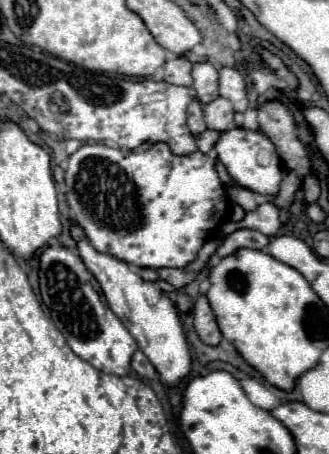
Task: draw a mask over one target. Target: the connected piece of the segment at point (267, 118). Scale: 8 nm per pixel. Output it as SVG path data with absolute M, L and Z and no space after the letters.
M278 100L266 102L258 110L258 124L260 130L276 144L278 156L288 170L306 176L310 172L310 162L302 142L296 136L296 126L290 110L280 104Z

